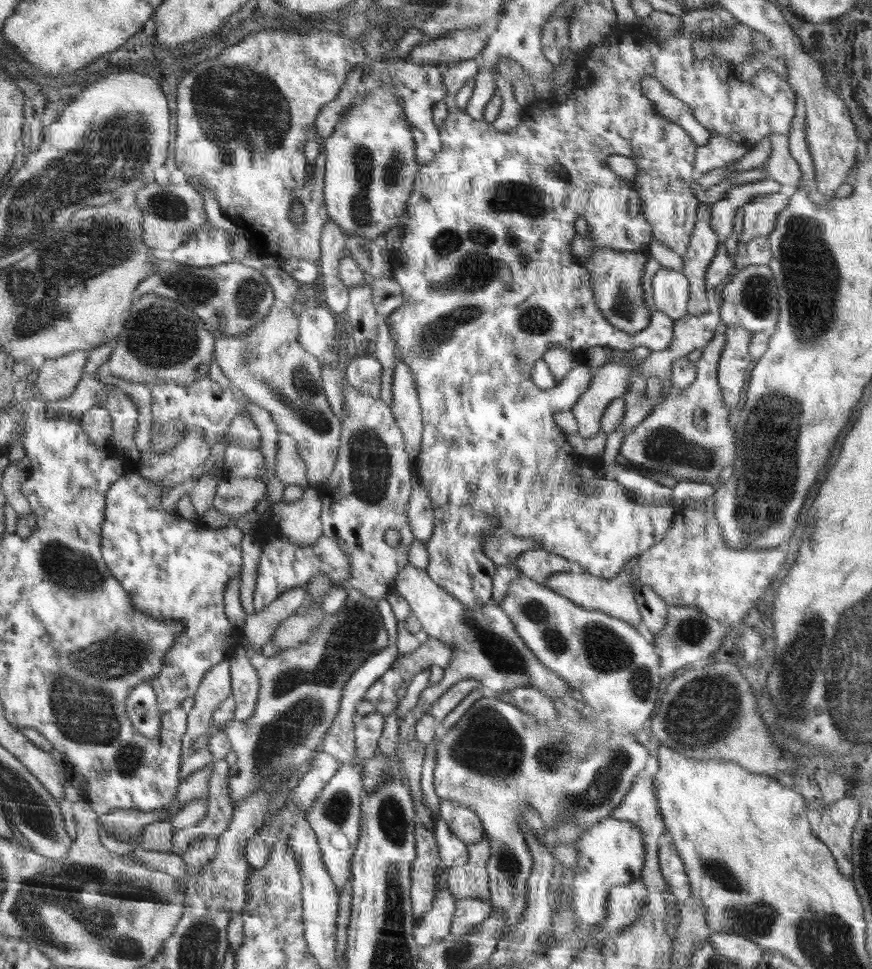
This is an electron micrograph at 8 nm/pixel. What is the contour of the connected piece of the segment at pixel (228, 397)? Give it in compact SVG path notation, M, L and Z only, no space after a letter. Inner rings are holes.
M206 373L189 385L176 384L173 380L155 383L151 389L151 395L151 415L154 422L162 425L168 421L178 420L186 427L187 433L196 428L202 428L202 437L211 446L220 443L232 419L243 412L248 412L246 405L251 402L238 387L232 385L229 388L222 388Z

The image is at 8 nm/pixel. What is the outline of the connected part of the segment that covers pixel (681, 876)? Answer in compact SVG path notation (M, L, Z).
M672 841L666 842L660 850L658 849L658 862L665 883L669 886L670 892L677 898L677 901L681 903L690 899L691 882Z

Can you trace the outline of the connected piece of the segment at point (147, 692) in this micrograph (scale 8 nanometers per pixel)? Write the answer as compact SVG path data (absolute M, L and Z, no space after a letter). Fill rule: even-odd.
M151 683L136 685L127 702L127 715L135 729L150 738L158 736L161 714L157 693Z

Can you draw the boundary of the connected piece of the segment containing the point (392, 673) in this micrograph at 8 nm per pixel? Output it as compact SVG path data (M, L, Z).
M428 637L428 639L422 643L416 650L412 650L410 654L404 656L398 656L394 661L394 664L390 667L390 670L384 672L384 674L368 688L366 694L363 696L363 700L369 700L376 707L376 712L382 716L388 717L394 708L400 704L400 701L407 693L408 685L414 678L415 674L420 671L428 669L432 664L445 667L453 655L453 644L446 644L437 638Z

